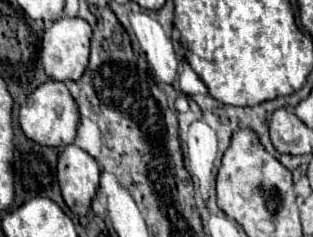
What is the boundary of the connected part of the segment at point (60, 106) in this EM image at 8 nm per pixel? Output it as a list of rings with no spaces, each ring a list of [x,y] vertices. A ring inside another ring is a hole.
[[[46,80],[44,84],[40,84],[22,104],[20,108],[20,116],[18,122],[24,130],[24,134],[42,144],[42,146],[66,146],[74,142],[76,136],[76,128],[78,128],[78,106],[74,102],[74,98],[70,96],[68,88],[64,86],[64,82],[58,80]]]

